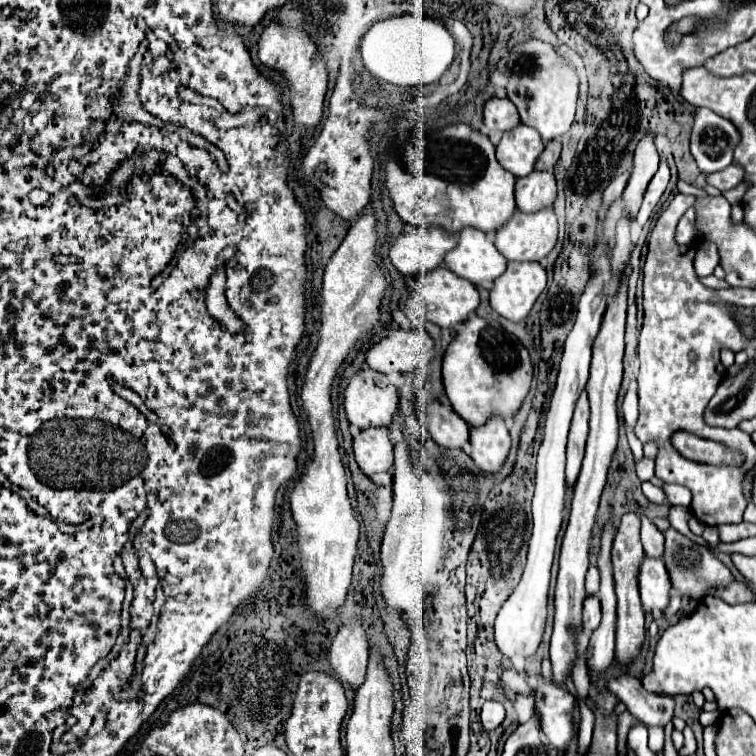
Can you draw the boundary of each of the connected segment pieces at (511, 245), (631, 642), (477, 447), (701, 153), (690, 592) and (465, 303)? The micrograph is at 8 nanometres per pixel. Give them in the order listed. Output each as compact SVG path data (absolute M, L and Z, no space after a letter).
M552 208L538 210L534 214L524 214L520 210L514 212L514 216L496 232L494 236L494 246L506 260L516 260L516 262L540 262L546 258L552 248L556 246L558 240L558 220Z
M626 514L622 516L622 522L616 530L614 536L614 546L612 546L612 566L614 566L614 582L616 582L616 596L618 596L618 626L616 626L616 658L622 664L632 662L640 646L644 642L644 610L640 604L640 594L638 594L638 566L644 558L644 550L640 544L640 518L636 514Z
M492 416L482 428L470 428L470 446L476 466L488 474L496 474L512 446L504 418Z
M698 108L690 144L698 168L710 174L732 164L734 148L740 144L740 132L730 120L718 116L710 108Z
M668 528L664 532L664 538L666 538L666 548L664 548L662 560L666 564L666 570L670 572L672 588L680 596L696 602L696 600L702 600L704 596L708 596L710 590L724 588L724 586L728 586L728 584L734 582L732 572L714 554L710 554L710 550L706 546L700 546L700 544L692 542L690 538L686 538L684 534L680 534L674 528Z
M438 268L438 270L430 270L430 272L420 272L416 276L416 286L410 290L410 298L408 298L408 308L420 316L426 318L434 324L438 324L440 328L456 328L460 324L464 324L464 320L480 306L480 296L474 284L470 284L468 280L456 276L454 272L450 272L448 268Z

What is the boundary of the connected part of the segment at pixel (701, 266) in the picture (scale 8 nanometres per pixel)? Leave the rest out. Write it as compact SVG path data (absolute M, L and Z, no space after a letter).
M706 242L694 258L694 268L698 276L710 276L714 272L714 268L719 265L719 254L714 242Z

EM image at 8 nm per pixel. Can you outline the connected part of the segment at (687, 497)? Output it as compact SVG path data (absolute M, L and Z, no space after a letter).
M664 484L664 492L668 496L668 502L672 506L684 506L688 508L690 502L692 502L692 494L688 488L684 486L678 486L678 484Z

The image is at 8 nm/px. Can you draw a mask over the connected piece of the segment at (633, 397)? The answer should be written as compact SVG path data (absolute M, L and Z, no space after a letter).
M632 384L628 388L626 398L624 398L624 404L622 404L622 410L624 410L626 424L630 426L630 430L634 430L634 422L638 420L638 394L636 394L636 384Z

